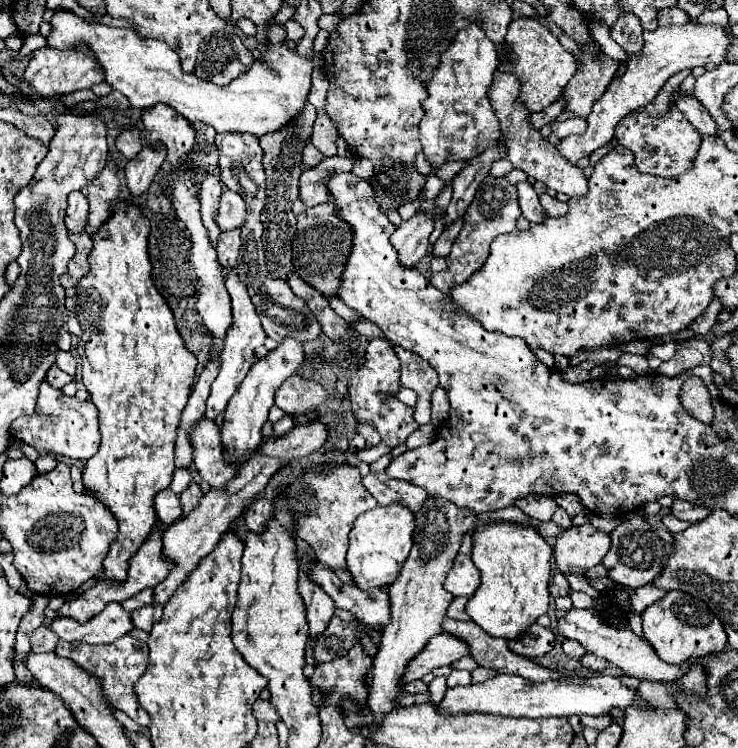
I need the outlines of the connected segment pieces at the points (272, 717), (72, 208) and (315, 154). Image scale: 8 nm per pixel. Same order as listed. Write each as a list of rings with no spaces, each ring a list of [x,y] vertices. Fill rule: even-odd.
[[[256,700],[254,704],[254,716],[256,720],[264,720],[264,722],[276,722],[280,716],[278,712],[272,708],[272,704],[268,700]]]
[[[72,192],[68,196],[68,210],[66,210],[66,226],[70,232],[84,232],[88,218],[88,200],[82,192]]]
[[[308,144],[306,148],[304,148],[304,164],[306,166],[316,166],[316,164],[320,164],[322,162],[322,152],[318,152],[312,144]]]

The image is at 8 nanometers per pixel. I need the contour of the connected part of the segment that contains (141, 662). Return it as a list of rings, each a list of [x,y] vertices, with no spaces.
[[[126,634],[126,636],[118,638],[116,642],[106,644],[106,646],[60,640],[58,646],[56,646],[56,654],[62,656],[62,658],[70,658],[76,664],[80,664],[84,670],[100,676],[102,686],[104,686],[104,694],[108,696],[110,704],[116,710],[122,710],[124,714],[128,714],[142,728],[148,728],[150,716],[148,716],[148,712],[144,712],[144,708],[140,708],[140,704],[136,700],[136,692],[134,692],[134,684],[146,672],[146,664],[148,664],[148,646],[146,646],[146,642],[140,642],[140,640],[132,638],[130,634]]]

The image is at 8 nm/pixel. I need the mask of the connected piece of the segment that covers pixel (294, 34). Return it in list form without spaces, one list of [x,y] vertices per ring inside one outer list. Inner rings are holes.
[[[294,19],[285,24],[285,29],[287,38],[295,43],[305,34],[303,28]]]

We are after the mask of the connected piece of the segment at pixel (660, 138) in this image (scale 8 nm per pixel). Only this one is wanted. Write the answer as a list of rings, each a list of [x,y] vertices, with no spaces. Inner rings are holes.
[[[678,90],[670,98],[672,110],[666,116],[652,118],[648,114],[630,114],[624,120],[620,120],[620,124],[616,126],[618,142],[634,154],[636,168],[640,172],[660,176],[660,178],[674,178],[674,176],[680,176],[692,168],[702,136],[692,128],[692,124],[688,124],[684,114],[674,106],[674,98],[680,94],[682,92]]]

